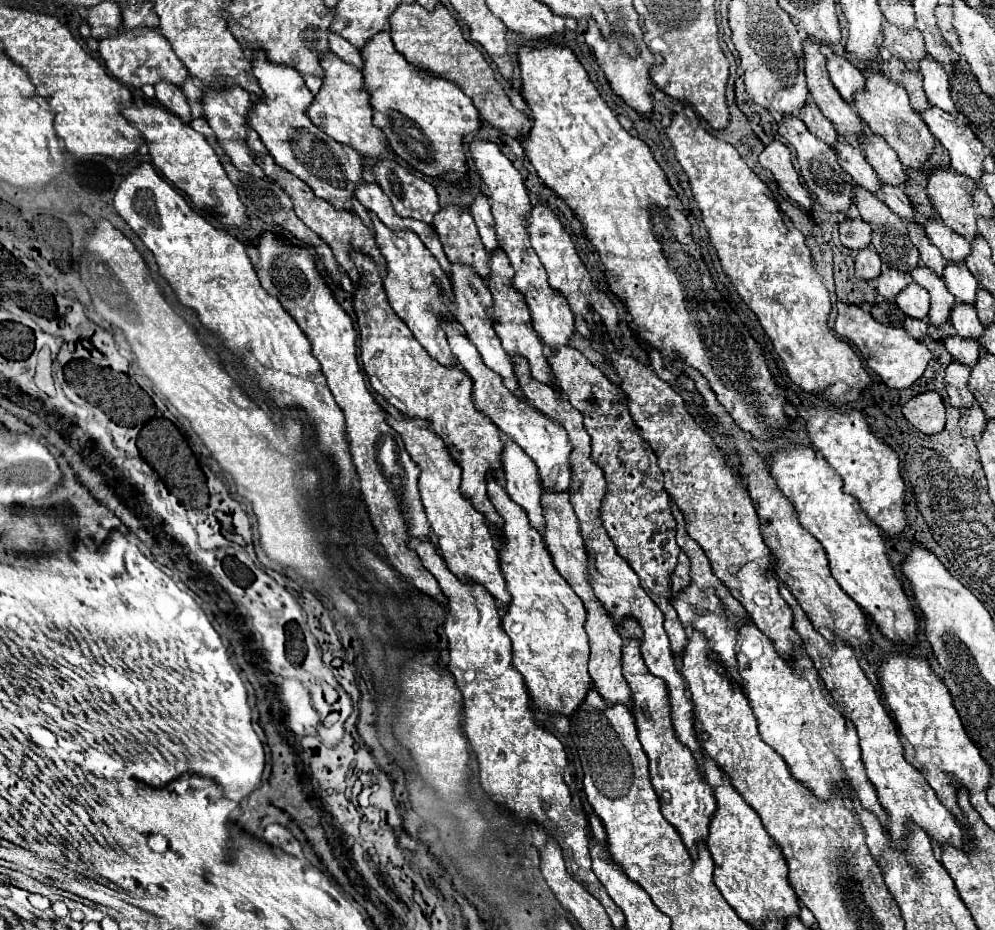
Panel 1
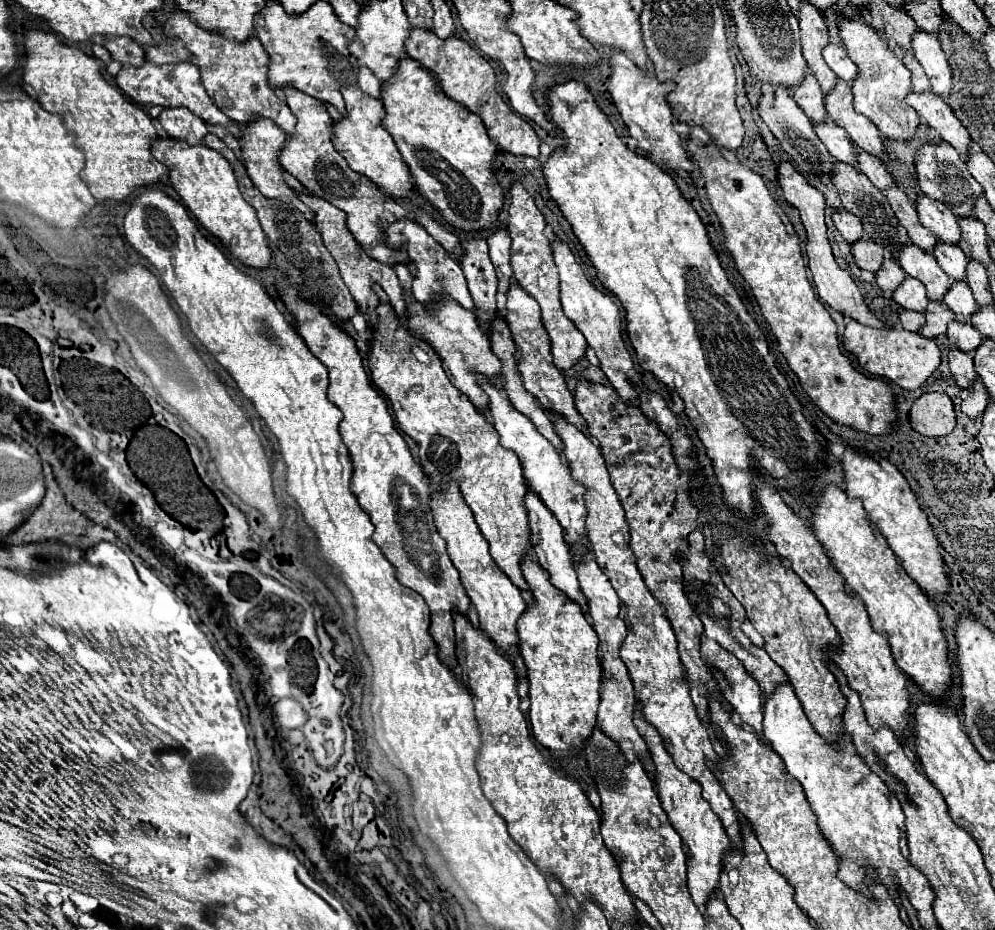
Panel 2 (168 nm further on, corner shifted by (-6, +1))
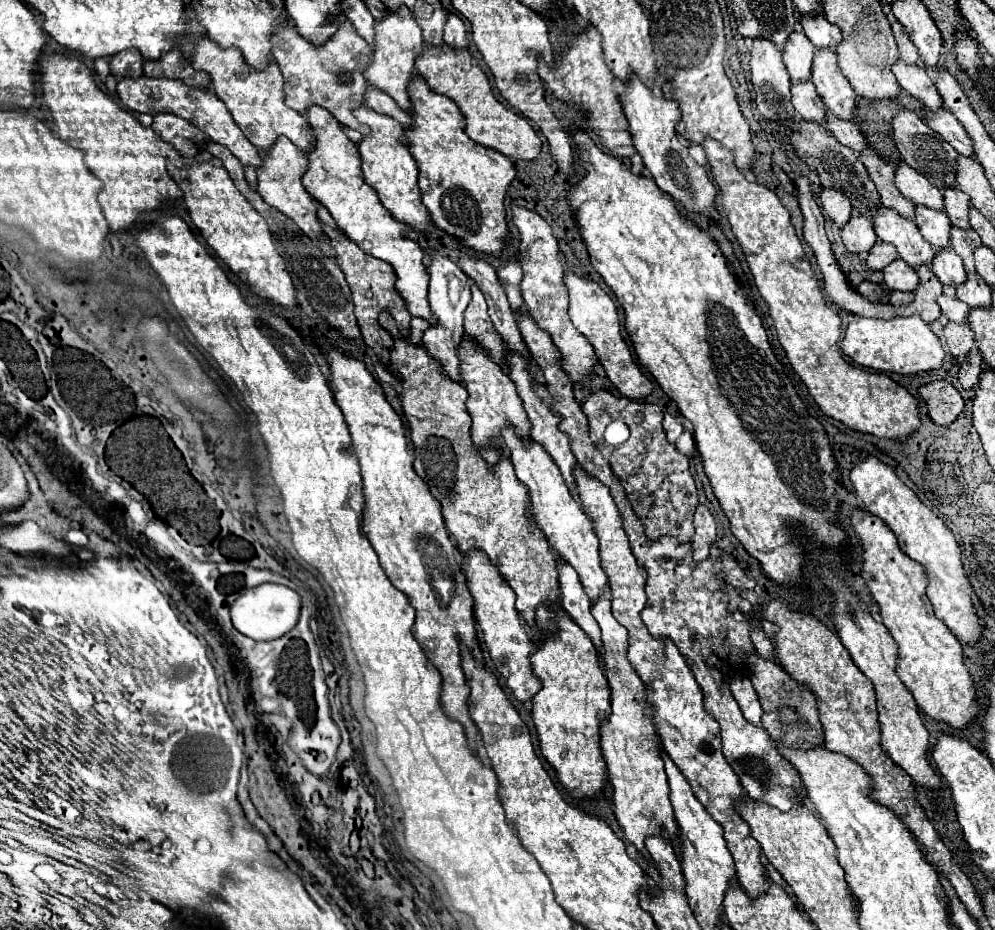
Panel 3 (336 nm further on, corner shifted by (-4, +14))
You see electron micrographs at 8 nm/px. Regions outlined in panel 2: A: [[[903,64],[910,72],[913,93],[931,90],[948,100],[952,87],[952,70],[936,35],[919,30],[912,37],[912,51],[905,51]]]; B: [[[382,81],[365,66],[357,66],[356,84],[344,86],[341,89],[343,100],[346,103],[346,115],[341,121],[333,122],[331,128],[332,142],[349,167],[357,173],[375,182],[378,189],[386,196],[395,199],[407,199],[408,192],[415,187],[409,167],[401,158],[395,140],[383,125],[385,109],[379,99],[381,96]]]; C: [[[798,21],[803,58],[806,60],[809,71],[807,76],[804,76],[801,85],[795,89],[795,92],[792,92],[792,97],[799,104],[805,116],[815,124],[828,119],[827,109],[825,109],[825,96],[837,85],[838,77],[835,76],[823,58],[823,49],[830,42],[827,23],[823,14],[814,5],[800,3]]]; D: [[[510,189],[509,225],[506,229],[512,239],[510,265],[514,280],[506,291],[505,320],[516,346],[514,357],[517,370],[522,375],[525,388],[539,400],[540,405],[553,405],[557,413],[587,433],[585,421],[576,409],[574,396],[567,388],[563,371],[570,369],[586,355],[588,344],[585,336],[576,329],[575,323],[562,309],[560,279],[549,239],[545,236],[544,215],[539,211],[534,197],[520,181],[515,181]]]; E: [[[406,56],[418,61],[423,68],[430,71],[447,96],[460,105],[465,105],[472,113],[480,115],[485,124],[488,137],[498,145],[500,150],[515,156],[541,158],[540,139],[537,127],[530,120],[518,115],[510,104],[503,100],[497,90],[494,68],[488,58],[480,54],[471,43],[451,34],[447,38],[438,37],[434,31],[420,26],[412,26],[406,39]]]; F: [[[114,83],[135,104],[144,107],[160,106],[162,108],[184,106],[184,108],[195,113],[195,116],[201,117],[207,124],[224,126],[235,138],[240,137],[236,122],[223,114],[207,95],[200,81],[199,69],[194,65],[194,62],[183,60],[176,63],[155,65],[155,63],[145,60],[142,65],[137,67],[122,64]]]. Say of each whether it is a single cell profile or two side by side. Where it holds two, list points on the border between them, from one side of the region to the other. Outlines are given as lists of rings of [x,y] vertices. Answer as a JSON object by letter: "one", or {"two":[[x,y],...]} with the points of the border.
{"A":{"two":[[912,51],[911,53],[914,58],[926,74],[930,89]]},"B":{"two":[[355,84],[369,95],[378,99]]},"C":{"two":[[809,70],[818,82],[820,91],[824,96]]},"D":{"two":[[514,279],[536,301],[540,321],[550,344],[552,362],[562,371]]},"E":"one","F":"one"}

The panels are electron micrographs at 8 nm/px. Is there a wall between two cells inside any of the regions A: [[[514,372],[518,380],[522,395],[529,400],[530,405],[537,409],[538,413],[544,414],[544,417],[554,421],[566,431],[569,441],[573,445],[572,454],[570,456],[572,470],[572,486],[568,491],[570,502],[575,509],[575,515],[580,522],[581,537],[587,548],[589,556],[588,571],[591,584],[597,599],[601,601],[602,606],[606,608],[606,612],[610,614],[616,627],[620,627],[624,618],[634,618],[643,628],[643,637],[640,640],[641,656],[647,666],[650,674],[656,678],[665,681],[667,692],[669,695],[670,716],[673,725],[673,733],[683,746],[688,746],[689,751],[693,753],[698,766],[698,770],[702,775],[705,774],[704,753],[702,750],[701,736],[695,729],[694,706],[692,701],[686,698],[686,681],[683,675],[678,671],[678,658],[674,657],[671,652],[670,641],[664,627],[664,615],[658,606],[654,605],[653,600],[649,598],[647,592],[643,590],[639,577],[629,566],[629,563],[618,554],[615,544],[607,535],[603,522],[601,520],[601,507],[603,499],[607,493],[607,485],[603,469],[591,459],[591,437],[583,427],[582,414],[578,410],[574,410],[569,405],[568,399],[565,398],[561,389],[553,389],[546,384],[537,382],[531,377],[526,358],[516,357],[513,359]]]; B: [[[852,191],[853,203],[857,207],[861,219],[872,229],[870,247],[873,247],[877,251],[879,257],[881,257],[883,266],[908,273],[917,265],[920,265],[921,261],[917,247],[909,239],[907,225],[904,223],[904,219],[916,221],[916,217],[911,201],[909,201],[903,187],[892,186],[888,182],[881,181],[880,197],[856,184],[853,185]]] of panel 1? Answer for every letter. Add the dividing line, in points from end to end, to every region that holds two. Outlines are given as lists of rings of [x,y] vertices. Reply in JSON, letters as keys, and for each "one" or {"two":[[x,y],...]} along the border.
{"A":"one","B":{"two":[[880,197],[891,210],[903,219]]}}

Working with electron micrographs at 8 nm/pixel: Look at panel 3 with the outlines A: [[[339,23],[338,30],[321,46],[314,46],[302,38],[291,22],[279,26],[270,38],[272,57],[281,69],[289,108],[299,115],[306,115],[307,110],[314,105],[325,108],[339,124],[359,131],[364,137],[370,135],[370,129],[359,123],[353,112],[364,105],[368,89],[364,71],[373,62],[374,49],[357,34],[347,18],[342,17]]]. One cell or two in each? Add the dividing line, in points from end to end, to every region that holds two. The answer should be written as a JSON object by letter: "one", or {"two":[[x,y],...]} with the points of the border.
{"A":"one"}

